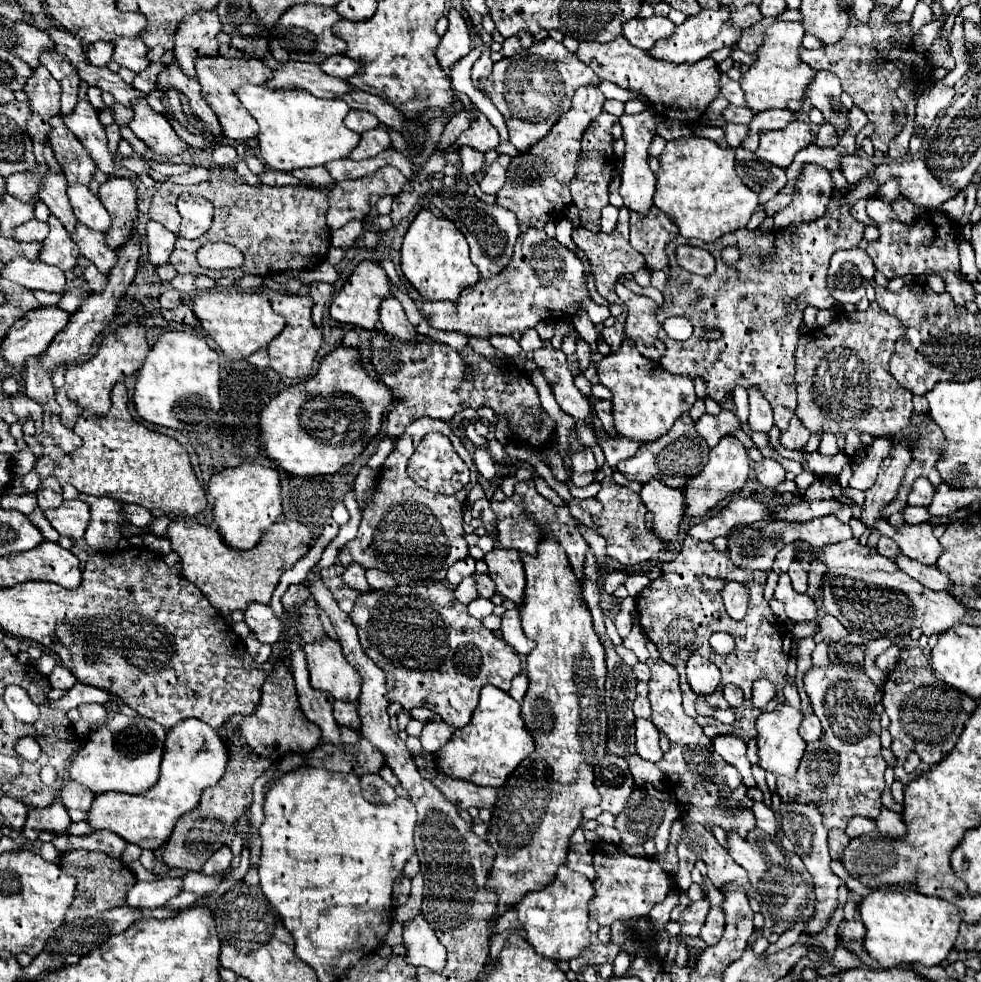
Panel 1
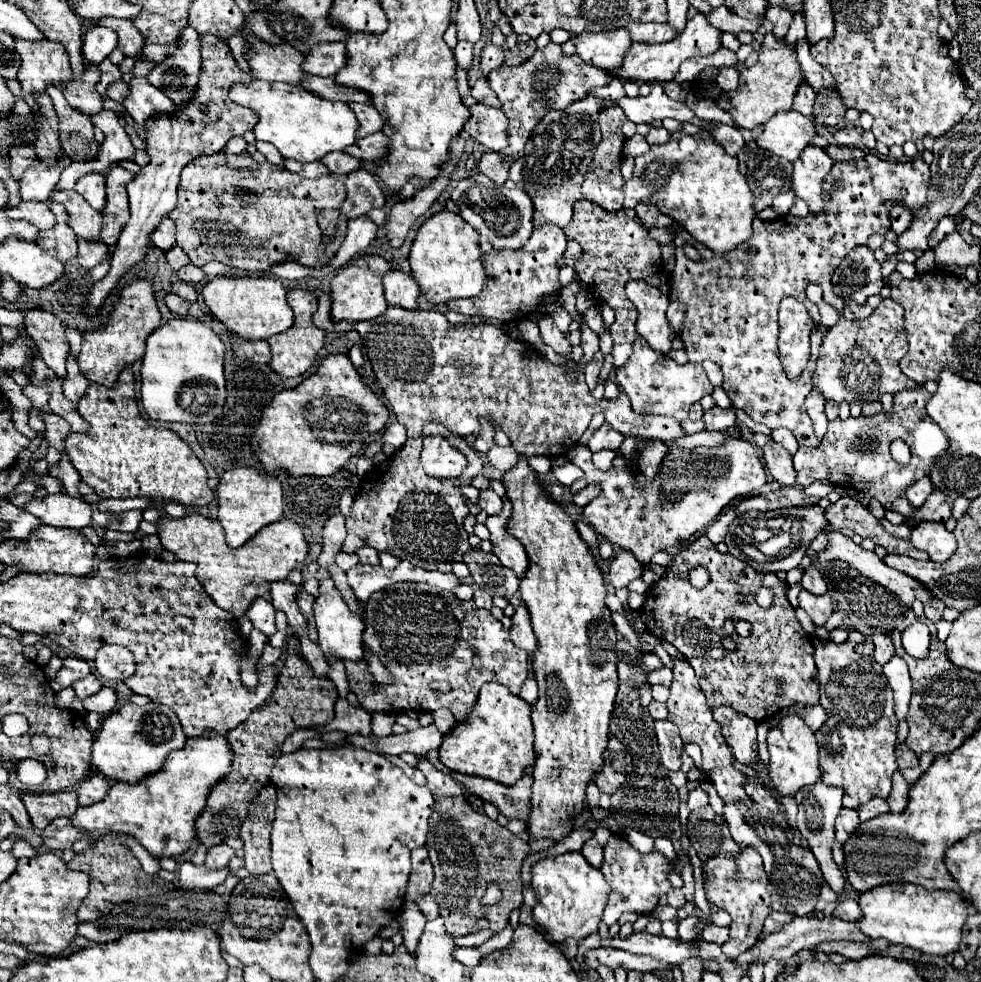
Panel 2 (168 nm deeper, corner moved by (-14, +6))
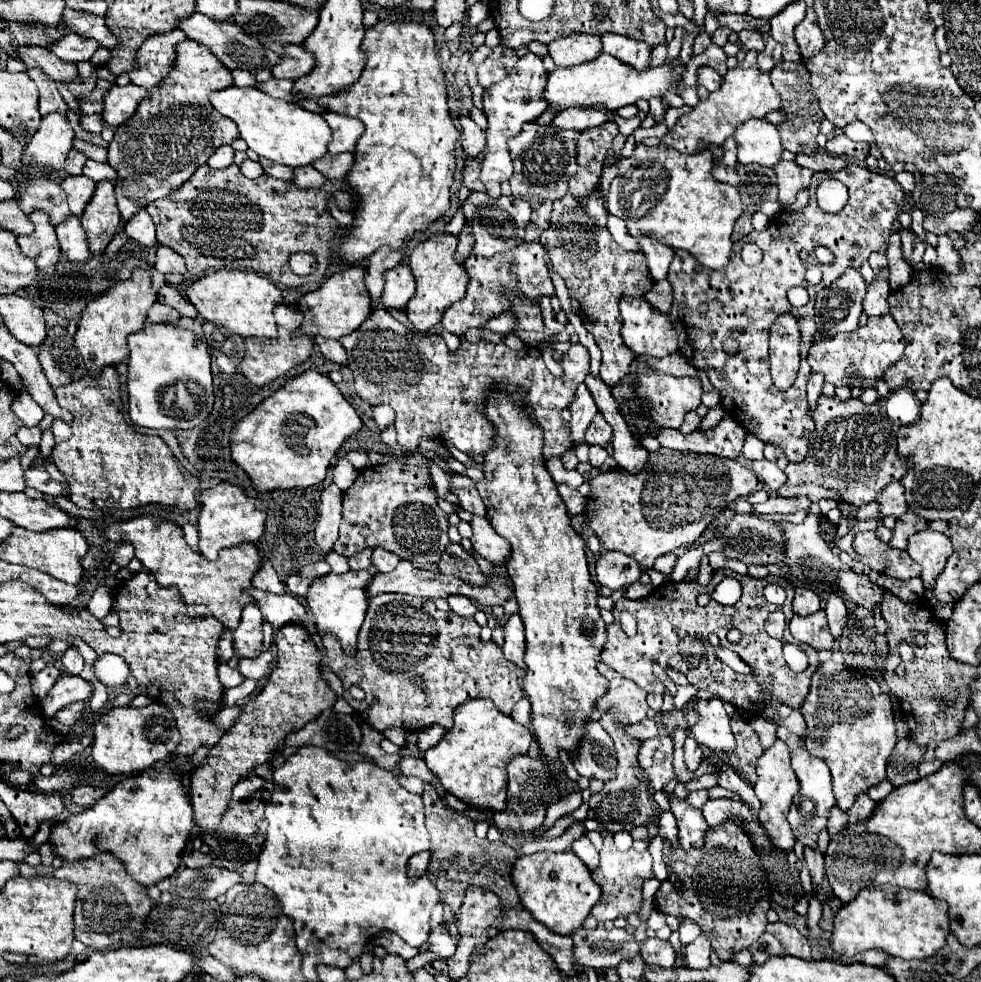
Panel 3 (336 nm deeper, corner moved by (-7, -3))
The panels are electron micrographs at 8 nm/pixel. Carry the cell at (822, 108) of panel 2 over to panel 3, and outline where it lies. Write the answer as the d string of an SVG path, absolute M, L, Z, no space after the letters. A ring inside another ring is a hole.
M805 59L801 63L797 61L781 61L771 69L771 83L773 87L777 87L777 93L781 97L781 111L787 113L787 119L777 127L781 133L781 143L783 149L789 149L793 153L815 153L817 151L817 133L819 133L819 125L825 119L825 115L819 109L817 97L811 91L809 85L809 71L805 67Z

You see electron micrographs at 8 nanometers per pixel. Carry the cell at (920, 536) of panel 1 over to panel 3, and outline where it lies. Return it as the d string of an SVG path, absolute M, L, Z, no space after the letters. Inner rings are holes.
M925 529L909 537L909 555L921 565L921 581L925 589L933 589L935 579L943 571L949 555L953 553L951 539L943 533Z

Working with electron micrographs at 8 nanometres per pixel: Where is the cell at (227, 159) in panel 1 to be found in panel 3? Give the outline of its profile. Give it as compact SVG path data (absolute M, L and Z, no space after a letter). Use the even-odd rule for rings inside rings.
M223 145L223 147L219 147L219 149L209 157L207 165L213 167L213 169L225 169L225 167L229 167L229 165L233 163L233 153L235 153L233 147Z

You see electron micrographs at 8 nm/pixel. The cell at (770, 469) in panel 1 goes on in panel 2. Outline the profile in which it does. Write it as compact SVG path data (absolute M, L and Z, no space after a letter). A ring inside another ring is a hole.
M768 440L764 446L764 462L772 478L780 486L794 486L796 484L796 470L792 466L792 454L784 450L784 446Z

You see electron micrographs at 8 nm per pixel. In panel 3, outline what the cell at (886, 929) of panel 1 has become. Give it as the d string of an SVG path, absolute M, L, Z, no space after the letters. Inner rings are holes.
M893 885L861 889L853 901L845 903L837 911L833 923L831 947L835 953L845 957L853 957L867 949L881 949L891 957L929 959L945 947L945 939L949 935L945 901L937 901L925 891L911 891Z

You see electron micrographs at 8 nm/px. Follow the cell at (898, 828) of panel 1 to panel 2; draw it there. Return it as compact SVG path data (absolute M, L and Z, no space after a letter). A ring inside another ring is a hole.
M896 772L892 778L892 796L888 796L888 806L892 814L902 814L908 808L908 784L904 782L902 774Z

